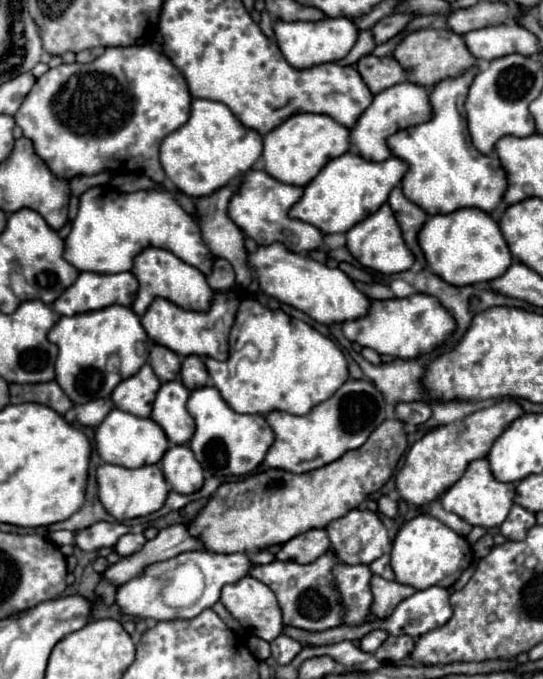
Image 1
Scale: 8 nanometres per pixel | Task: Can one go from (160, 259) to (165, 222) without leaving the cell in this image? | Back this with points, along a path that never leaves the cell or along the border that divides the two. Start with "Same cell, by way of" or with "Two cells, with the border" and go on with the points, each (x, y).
Two cells, with the border (132, 272), (135, 257), (143, 249), (156, 247), (170, 251), (173, 255), (179, 257), (181, 261), (193, 265), (193, 267), (199, 269), (206, 276)

